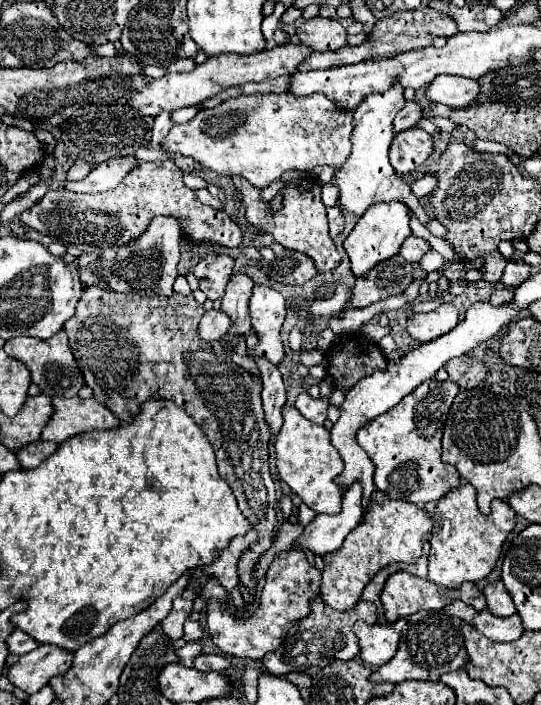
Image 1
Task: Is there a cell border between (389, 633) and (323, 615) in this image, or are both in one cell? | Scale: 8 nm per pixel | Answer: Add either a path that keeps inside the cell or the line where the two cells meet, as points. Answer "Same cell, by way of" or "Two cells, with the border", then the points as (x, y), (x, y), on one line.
Two cells, with the border (359, 656), (360, 647), (358, 644), (357, 636), (356, 634), (354, 634), (353, 631), (354, 624), (357, 621), (364, 621), (371, 625), (377, 624)

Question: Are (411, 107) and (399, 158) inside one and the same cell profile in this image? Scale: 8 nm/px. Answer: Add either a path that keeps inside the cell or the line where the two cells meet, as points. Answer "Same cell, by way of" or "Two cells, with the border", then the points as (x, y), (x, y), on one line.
Two cells, with the border (395, 135), (399, 134), (400, 132), (403, 132), (404, 130), (415, 128), (418, 125)

